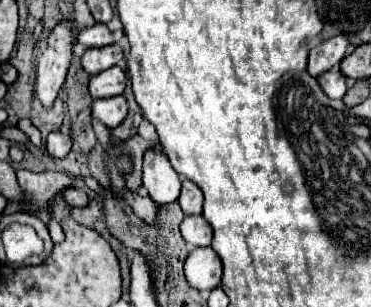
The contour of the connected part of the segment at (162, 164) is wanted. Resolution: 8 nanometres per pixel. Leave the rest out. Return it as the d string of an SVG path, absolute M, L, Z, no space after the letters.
M149 150L145 152L145 160L143 160L143 186L147 188L149 198L155 204L163 206L179 198L181 180L161 152Z

